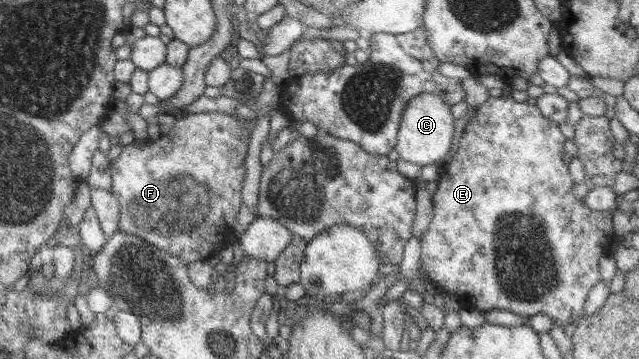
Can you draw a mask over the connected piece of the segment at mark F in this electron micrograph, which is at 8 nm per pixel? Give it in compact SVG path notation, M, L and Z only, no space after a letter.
M204 112L204 114L187 114L180 120L176 120L174 125L166 134L160 134L157 140L151 141L147 140L142 146L134 145L134 143L129 143L127 145L121 146L121 151L114 158L114 161L109 162L110 170L110 194L116 198L120 206L120 214L118 214L118 232L124 232L124 234L130 234L144 240L144 242L150 243L152 246L158 248L157 250L163 251L164 253L170 254L174 258L178 258L180 261L188 265L192 261L196 261L192 257L195 253L199 255L199 260L206 260L211 254L216 254L219 251L220 246L224 247L224 244L230 242L230 238L234 238L230 234L232 225L236 218L236 212L240 208L241 203L241 184L243 181L243 176L245 168L243 167L243 158L245 157L245 152L247 149L247 140L249 135L249 130L251 129L253 123L247 124L247 126L241 126L238 123L238 118L235 119L233 116L228 116L228 114L223 114L222 112Z

